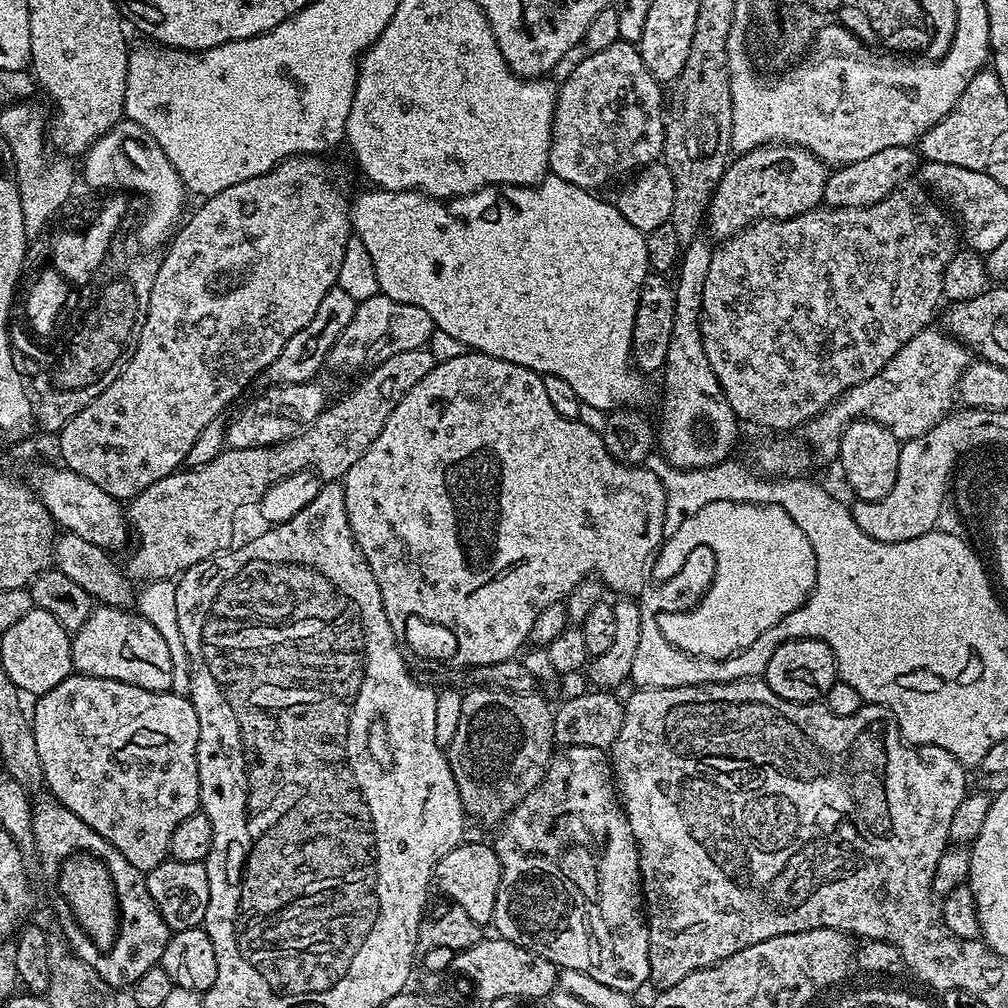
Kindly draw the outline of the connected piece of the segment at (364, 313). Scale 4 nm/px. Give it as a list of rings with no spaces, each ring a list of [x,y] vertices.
[[[383,294],[366,298],[357,303],[354,318],[334,342],[327,363],[341,368],[344,372],[356,372],[359,368],[371,370],[376,365],[386,362],[386,358],[402,354],[402,350],[418,350],[425,347],[432,332],[434,333],[434,325],[428,319],[426,310],[422,310],[422,306],[394,302],[394,298]]]

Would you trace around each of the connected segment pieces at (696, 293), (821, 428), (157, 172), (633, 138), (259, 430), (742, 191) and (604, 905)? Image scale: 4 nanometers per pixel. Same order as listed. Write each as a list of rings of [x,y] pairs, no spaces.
[[[703,238],[691,240],[683,249],[674,272],[674,334],[670,334],[670,350],[666,350],[662,369],[664,413],[660,424],[658,420],[658,452],[679,468],[709,468],[729,459],[741,427],[736,411],[726,402],[718,378],[714,378],[714,370],[710,370],[700,334],[702,290],[713,251],[713,245],[708,245]]]
[[[936,326],[921,328],[882,371],[874,374],[874,378],[866,378],[866,382],[846,390],[836,403],[808,421],[807,443],[811,451],[824,460],[835,461],[840,454],[840,438],[846,426],[857,418],[886,426],[901,442],[926,434],[926,430],[953,411],[955,404],[952,403],[957,403],[960,379],[969,363],[969,349],[947,331],[940,329],[939,332]]]
[[[124,118],[119,124],[115,124],[98,142],[94,142],[91,148],[82,157],[82,180],[89,184],[92,190],[127,190],[129,193],[144,191],[152,194],[155,200],[156,210],[164,217],[164,224],[168,228],[175,229],[178,224],[176,213],[184,210],[184,196],[186,189],[180,181],[180,175],[170,166],[170,158],[162,154],[158,142],[154,140],[142,128],[132,120]]]
[[[618,39],[610,46],[606,46],[606,50],[584,54],[584,57],[573,66],[572,73],[565,78],[564,85],[561,83],[558,88],[554,122],[552,123],[552,145],[548,155],[548,167],[551,175],[562,178],[579,188],[600,190],[603,184],[610,183],[615,176],[620,176],[623,172],[630,172],[629,174],[632,174],[637,170],[645,169],[647,166],[657,163],[664,154],[664,126],[666,123],[664,96],[660,93],[660,88],[662,88],[661,81],[656,80],[654,74],[650,74],[650,70],[646,70],[646,62],[642,62],[642,54],[639,47],[635,44],[629,44],[627,40]]]
[[[320,382],[311,384],[277,384],[265,387],[261,396],[256,396],[236,417],[226,424],[226,444],[230,448],[265,448],[280,444],[289,436],[303,432],[319,418],[326,407],[324,388]]]
[[[763,144],[749,152],[741,152],[729,163],[718,186],[712,191],[712,201],[706,211],[706,228],[723,242],[729,236],[749,228],[758,220],[789,220],[803,212],[811,212],[824,199],[824,187],[828,181],[829,169],[814,154],[804,148],[787,144]]]
[[[568,746],[557,751],[548,763],[548,772],[542,782],[526,798],[521,800],[502,821],[504,833],[494,840],[494,847],[500,859],[500,893],[494,906],[492,924],[496,928],[495,935],[501,940],[509,940],[519,948],[530,950],[534,954],[542,954],[557,969],[578,970],[582,974],[590,974],[594,982],[602,982],[602,986],[610,986],[619,992],[636,994],[643,984],[649,983],[650,974],[650,942],[648,941],[648,925],[646,923],[646,905],[640,879],[640,855],[636,849],[636,839],[630,830],[630,822],[626,818],[619,795],[616,790],[614,769],[609,753],[594,746]]]

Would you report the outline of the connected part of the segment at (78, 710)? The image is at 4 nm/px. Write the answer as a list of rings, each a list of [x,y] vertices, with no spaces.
[[[73,674],[35,704],[30,723],[50,795],[70,814],[78,814],[90,830],[102,834],[141,874],[169,859],[170,838],[178,822],[200,808],[198,714],[191,699],[171,690],[151,692],[110,678]]]

